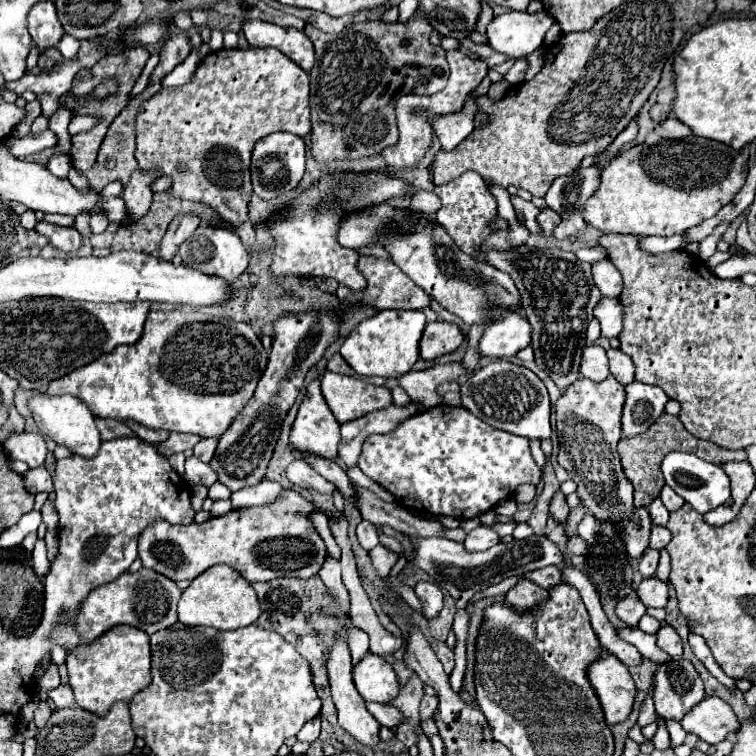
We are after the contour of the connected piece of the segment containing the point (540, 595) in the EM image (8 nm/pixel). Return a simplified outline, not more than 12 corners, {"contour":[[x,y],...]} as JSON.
{"contour":[[522,579],[506,593],[512,609],[524,613],[544,603],[548,591]]}

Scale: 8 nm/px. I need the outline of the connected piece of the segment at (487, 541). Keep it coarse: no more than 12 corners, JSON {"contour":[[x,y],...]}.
{"contour":[[476,527],[464,539],[470,553],[490,549],[500,537],[492,527]]}

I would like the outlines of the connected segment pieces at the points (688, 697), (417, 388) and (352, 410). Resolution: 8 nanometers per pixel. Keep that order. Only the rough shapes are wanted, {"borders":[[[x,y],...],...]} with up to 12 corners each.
{"borders":[[[686,657],[658,665],[654,705],[680,721],[704,683]],[[462,361],[408,371],[398,383],[414,403],[442,403],[436,387],[468,375]],[[332,371],[322,395],[338,423],[392,405],[388,387]]]}

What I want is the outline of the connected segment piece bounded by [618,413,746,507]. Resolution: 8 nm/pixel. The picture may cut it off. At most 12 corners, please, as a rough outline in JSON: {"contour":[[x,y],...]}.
{"contour":[[662,413],[644,435],[618,441],[634,507],[648,507],[664,487],[660,463],[692,451],[716,465],[746,461],[696,439],[678,417]]}

